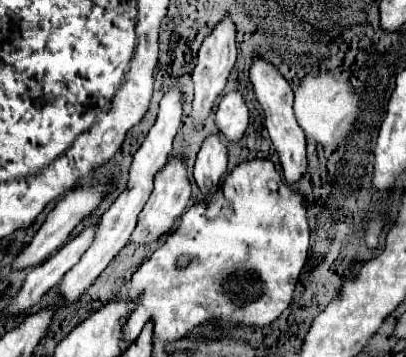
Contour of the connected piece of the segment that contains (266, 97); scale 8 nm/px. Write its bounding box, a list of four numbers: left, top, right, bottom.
[250,58,308,184]

